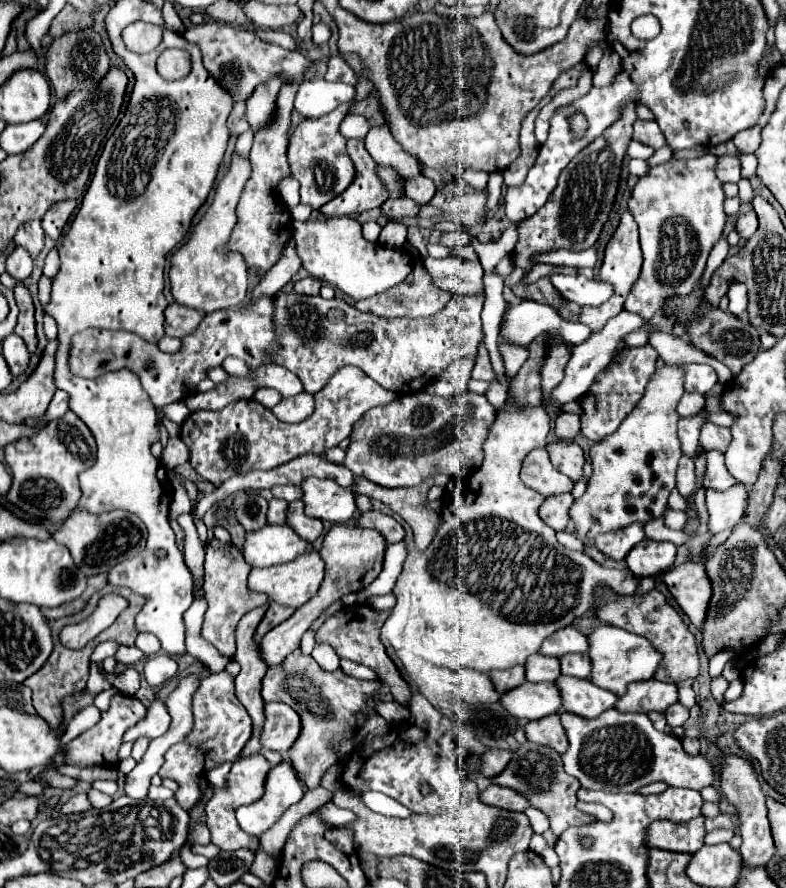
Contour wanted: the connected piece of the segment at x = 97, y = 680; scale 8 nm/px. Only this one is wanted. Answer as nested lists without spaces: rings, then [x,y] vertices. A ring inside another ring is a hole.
[[[90,665],[90,677],[88,677],[88,685],[86,689],[90,693],[100,693],[104,689],[110,689],[110,683],[104,681],[104,677],[98,673],[98,667],[96,665]]]

